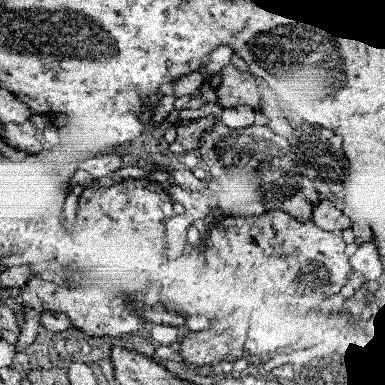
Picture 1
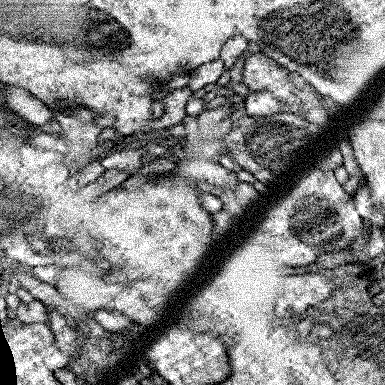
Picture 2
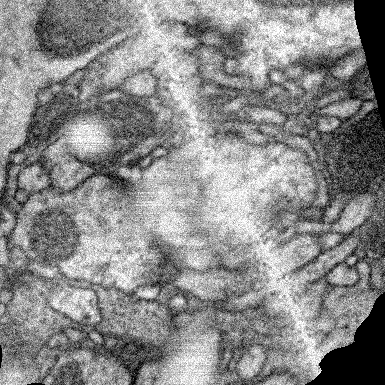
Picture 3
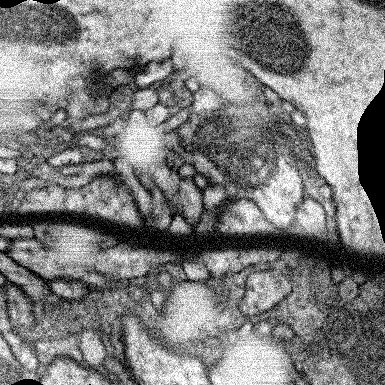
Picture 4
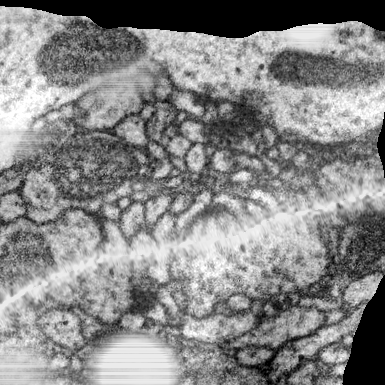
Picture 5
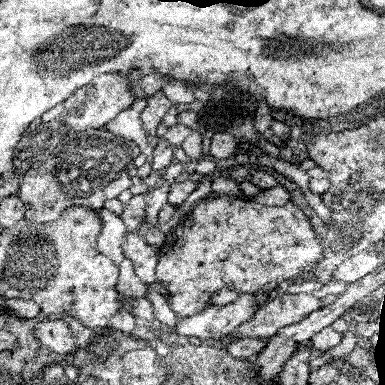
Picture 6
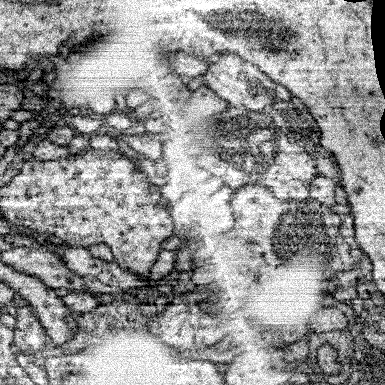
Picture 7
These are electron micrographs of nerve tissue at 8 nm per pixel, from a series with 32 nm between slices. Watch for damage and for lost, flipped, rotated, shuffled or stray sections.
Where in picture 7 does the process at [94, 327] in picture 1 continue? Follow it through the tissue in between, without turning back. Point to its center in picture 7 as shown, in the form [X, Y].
[36, 262]

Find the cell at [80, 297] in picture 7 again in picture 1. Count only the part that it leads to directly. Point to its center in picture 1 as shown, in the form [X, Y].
[54, 322]

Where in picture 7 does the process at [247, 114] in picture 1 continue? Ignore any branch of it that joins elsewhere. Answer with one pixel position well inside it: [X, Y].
[203, 105]

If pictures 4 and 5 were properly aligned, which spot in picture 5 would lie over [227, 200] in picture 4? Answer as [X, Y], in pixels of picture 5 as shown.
[96, 213]

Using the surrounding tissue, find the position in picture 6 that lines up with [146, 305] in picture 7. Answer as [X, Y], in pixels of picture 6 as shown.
[177, 351]

